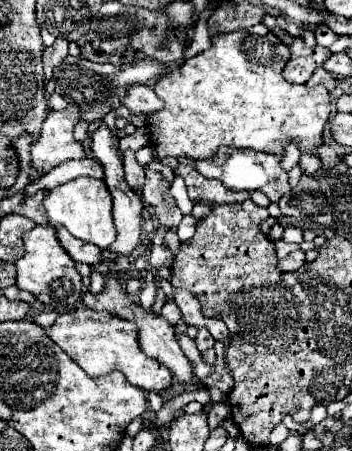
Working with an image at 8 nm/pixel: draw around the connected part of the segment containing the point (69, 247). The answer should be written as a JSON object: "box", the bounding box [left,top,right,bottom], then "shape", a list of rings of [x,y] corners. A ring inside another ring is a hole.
{"box":[56,226,104,268],"shape":[[[56,226],[56,230],[58,230],[58,236],[60,236],[60,242],[64,244],[64,250],[66,250],[76,262],[84,262],[84,264],[94,266],[94,268],[104,262],[104,258],[102,258],[102,248],[74,238],[74,236],[72,236],[66,228],[62,228],[62,226]]]}

